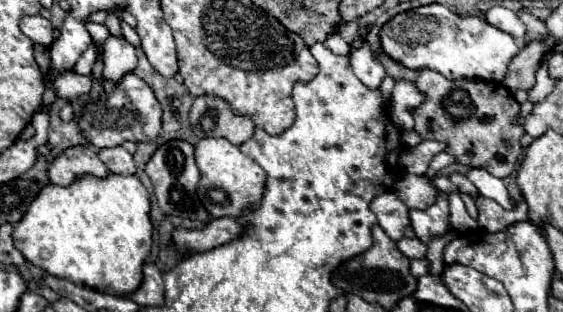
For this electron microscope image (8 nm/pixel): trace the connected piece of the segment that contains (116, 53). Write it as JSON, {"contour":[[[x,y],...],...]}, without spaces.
{"contour":[[[110,35],[104,43],[104,79],[118,83],[118,79],[136,67],[136,49],[122,35]]]}

